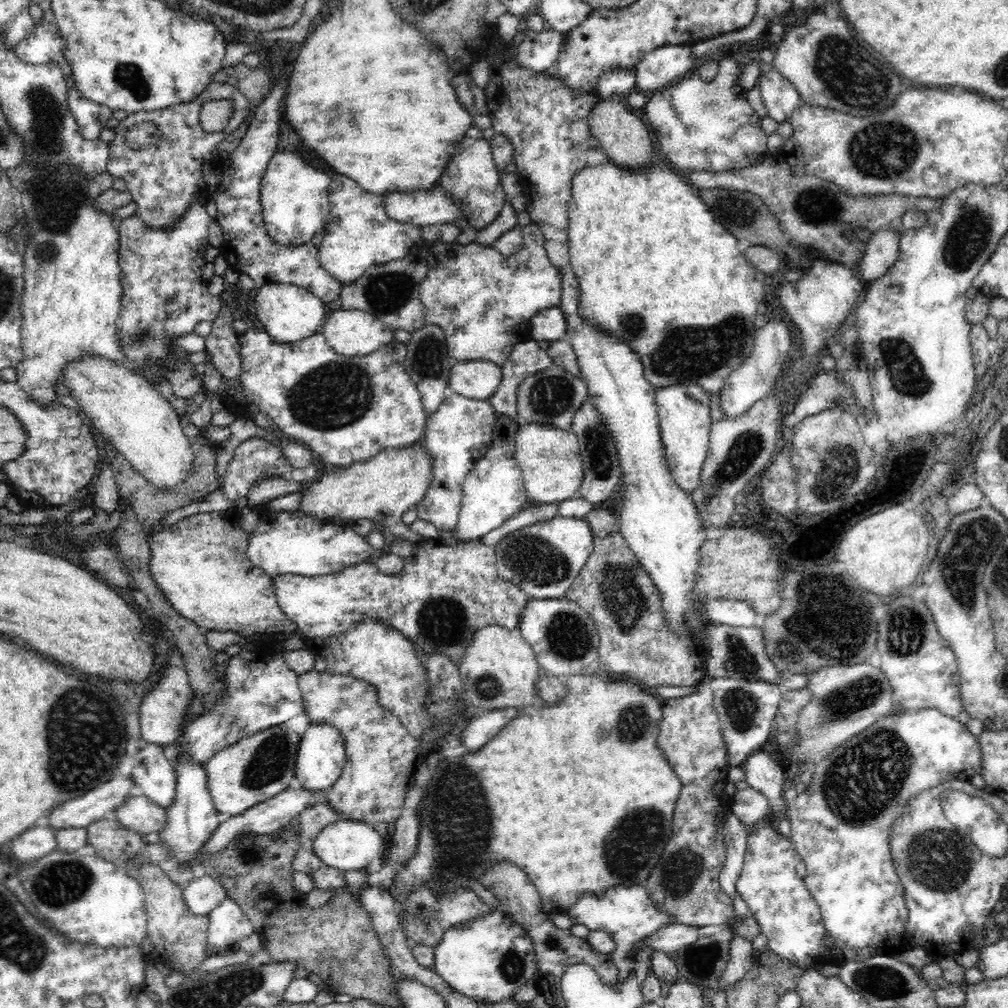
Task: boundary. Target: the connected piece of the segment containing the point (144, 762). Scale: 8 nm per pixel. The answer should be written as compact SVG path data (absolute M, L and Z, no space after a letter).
M147 743L136 756L132 778L142 789L142 795L165 808L175 800L177 778L175 768L164 756L161 745Z

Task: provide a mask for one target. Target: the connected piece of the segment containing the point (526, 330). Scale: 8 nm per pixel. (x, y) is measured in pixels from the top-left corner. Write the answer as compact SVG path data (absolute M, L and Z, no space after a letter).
M536 223L523 226L524 246L515 255L504 256L493 246L481 247L475 242L461 245L434 242L428 248L426 261L430 265L427 280L421 285L420 299L427 324L441 327L449 355L454 362L487 360L502 366L516 344L533 340L531 318L544 308L559 307L561 273L550 262L545 251L545 238Z

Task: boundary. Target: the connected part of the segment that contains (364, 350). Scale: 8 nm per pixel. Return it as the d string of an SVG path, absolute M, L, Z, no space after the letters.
M351 309L332 312L321 324L320 334L325 337L327 344L333 351L345 357L368 356L394 339L390 328L378 320L376 316L370 312Z

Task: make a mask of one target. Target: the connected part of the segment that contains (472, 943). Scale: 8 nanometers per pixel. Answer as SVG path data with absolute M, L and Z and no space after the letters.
M497 910L466 925L448 928L434 952L434 972L473 1001L495 1003L512 999L520 986L535 978L538 971L532 939L510 915Z

